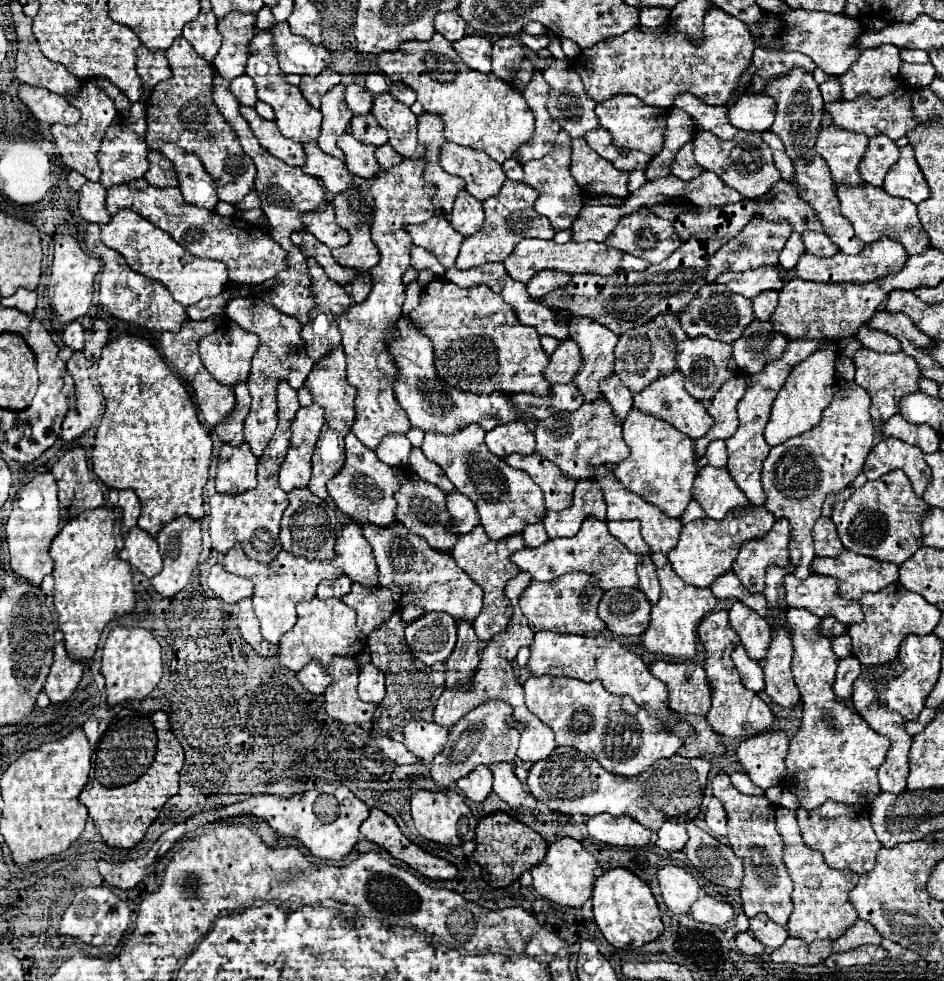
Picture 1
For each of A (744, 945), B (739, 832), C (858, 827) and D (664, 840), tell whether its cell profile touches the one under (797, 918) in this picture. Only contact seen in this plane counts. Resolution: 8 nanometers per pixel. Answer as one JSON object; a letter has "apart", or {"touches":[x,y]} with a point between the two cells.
{"A":"apart","B":{"touches":[784,864]},"C":{"touches":[820,851]},"D":"apart"}

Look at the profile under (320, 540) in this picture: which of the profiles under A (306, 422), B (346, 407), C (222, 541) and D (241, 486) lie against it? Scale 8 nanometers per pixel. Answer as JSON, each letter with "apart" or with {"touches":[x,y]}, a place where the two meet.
{"A":{"touches":[297,487]},"B":{"touches":[316,494]},"C":{"touches":[280,521]},"D":"apart"}

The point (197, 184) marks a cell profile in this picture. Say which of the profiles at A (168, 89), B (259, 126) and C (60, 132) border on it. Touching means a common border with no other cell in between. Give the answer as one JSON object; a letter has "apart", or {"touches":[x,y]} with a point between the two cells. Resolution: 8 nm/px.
{"A":{"touches":[200,162]},"B":"apart","C":"apart"}

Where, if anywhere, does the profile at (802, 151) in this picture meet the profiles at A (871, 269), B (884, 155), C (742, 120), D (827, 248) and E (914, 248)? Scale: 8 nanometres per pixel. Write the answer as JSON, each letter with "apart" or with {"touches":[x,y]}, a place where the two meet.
{"A":{"touches":[852,254]},"B":"apart","C":{"touches":[775,110]},"D":{"touches":[831,240]},"E":{"touches":[846,217]}}

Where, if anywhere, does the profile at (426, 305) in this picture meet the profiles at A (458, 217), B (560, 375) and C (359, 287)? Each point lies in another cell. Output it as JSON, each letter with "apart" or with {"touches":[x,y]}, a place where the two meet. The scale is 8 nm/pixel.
{"A":"apart","B":{"touches":[544,369]},"C":"apart"}

